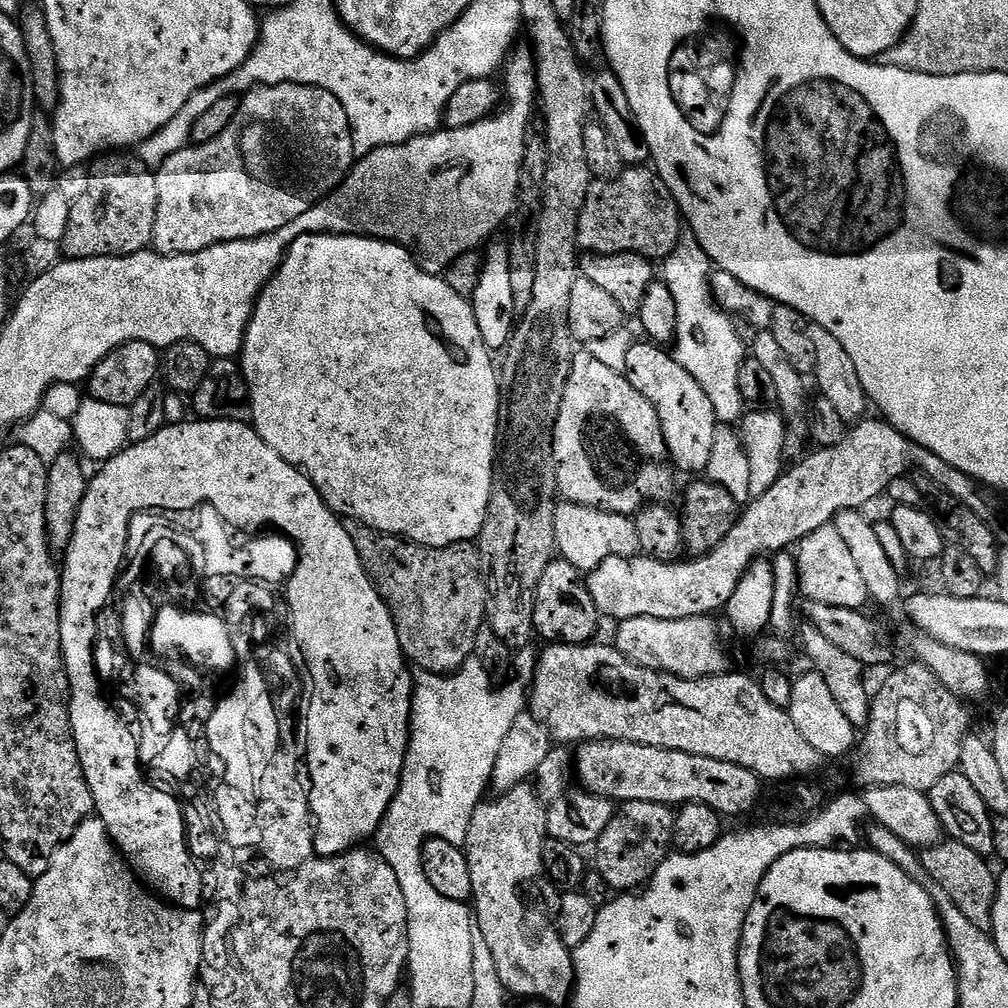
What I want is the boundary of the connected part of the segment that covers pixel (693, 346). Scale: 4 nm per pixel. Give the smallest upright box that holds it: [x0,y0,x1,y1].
[662,235,746,426]

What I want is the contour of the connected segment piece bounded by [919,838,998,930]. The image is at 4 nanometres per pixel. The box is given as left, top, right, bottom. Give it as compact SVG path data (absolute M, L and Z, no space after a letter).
M951 838L941 839L939 842L925 847L919 853L920 863L924 865L924 871L937 884L941 884L950 894L954 906L974 922L974 926L988 930L992 926L992 911L996 901L997 873L992 873L989 861L980 856L970 846L966 846L961 840Z

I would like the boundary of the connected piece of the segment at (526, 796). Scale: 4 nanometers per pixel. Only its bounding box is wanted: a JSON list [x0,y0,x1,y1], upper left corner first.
[462,782,576,1001]

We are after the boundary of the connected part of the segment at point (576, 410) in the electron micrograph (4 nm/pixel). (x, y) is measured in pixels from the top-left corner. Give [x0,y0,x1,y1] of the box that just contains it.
[552,351,678,516]

